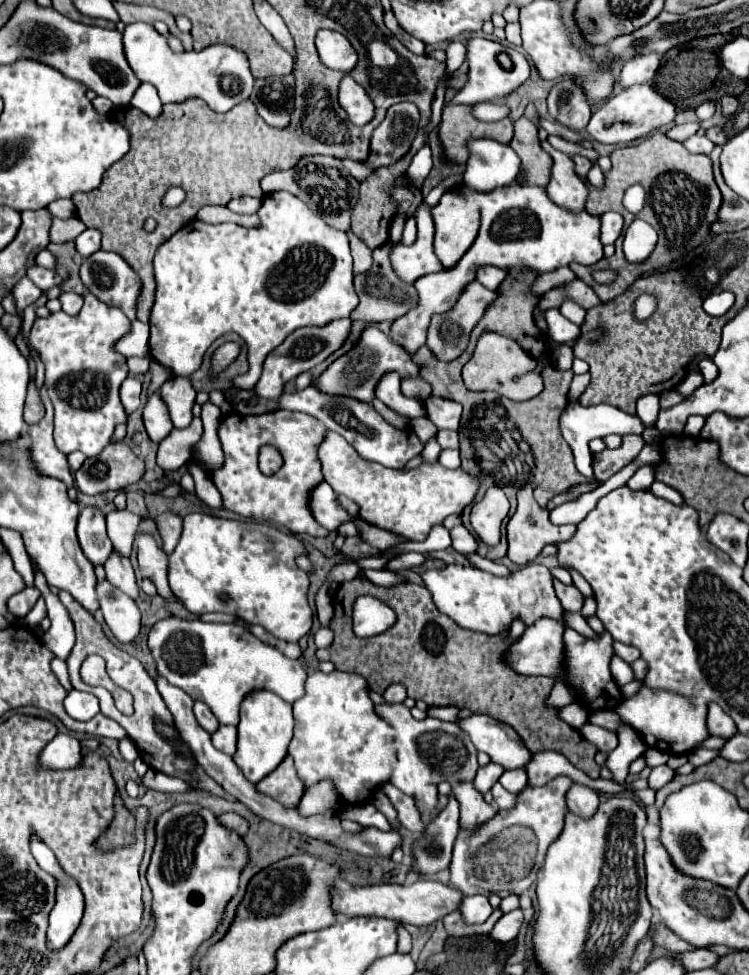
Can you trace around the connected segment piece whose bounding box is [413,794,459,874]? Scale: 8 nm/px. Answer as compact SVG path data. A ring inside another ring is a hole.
M449 794L449 804L439 816L427 824L425 834L415 842L417 874L437 874L451 862L453 842L459 834L459 802Z

